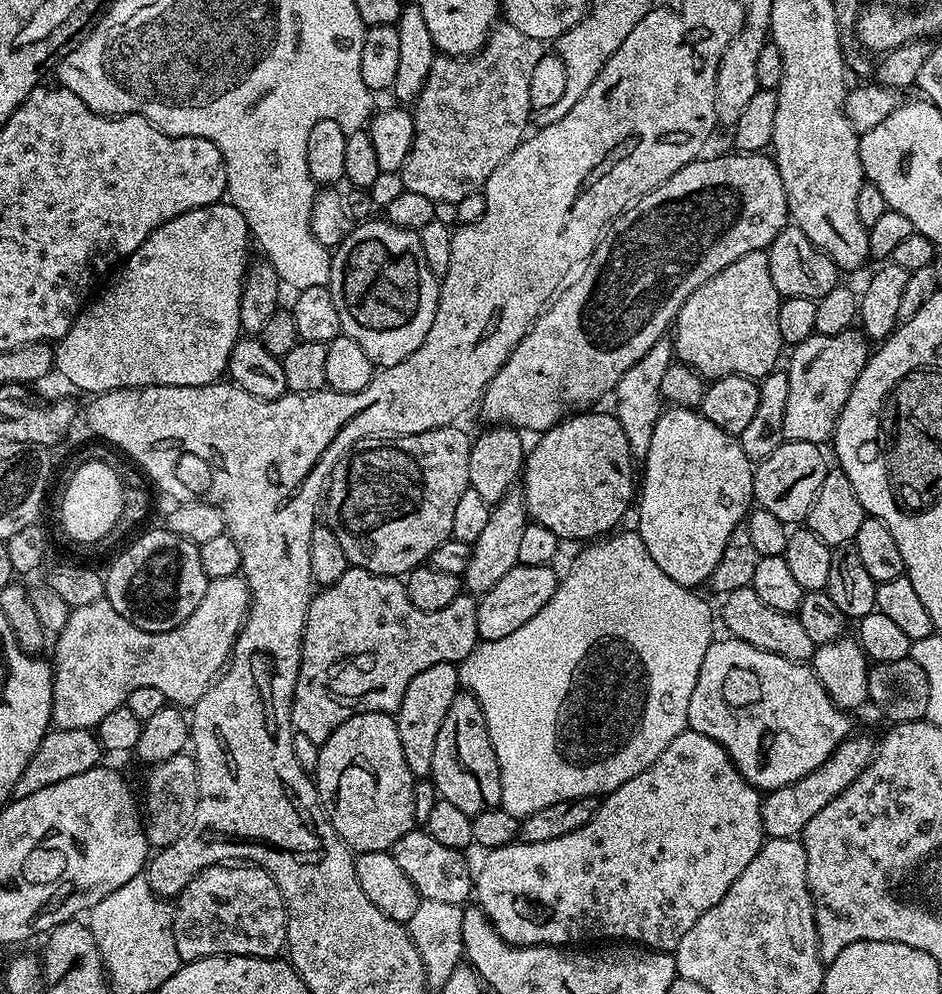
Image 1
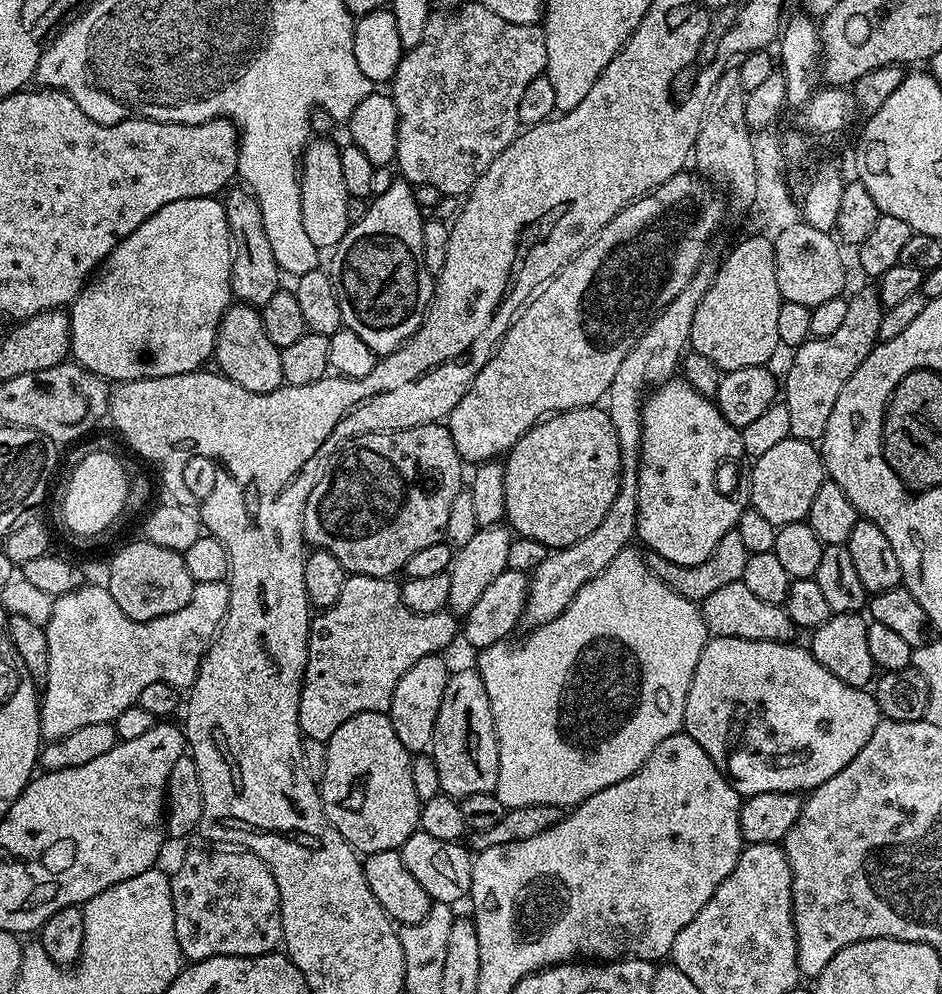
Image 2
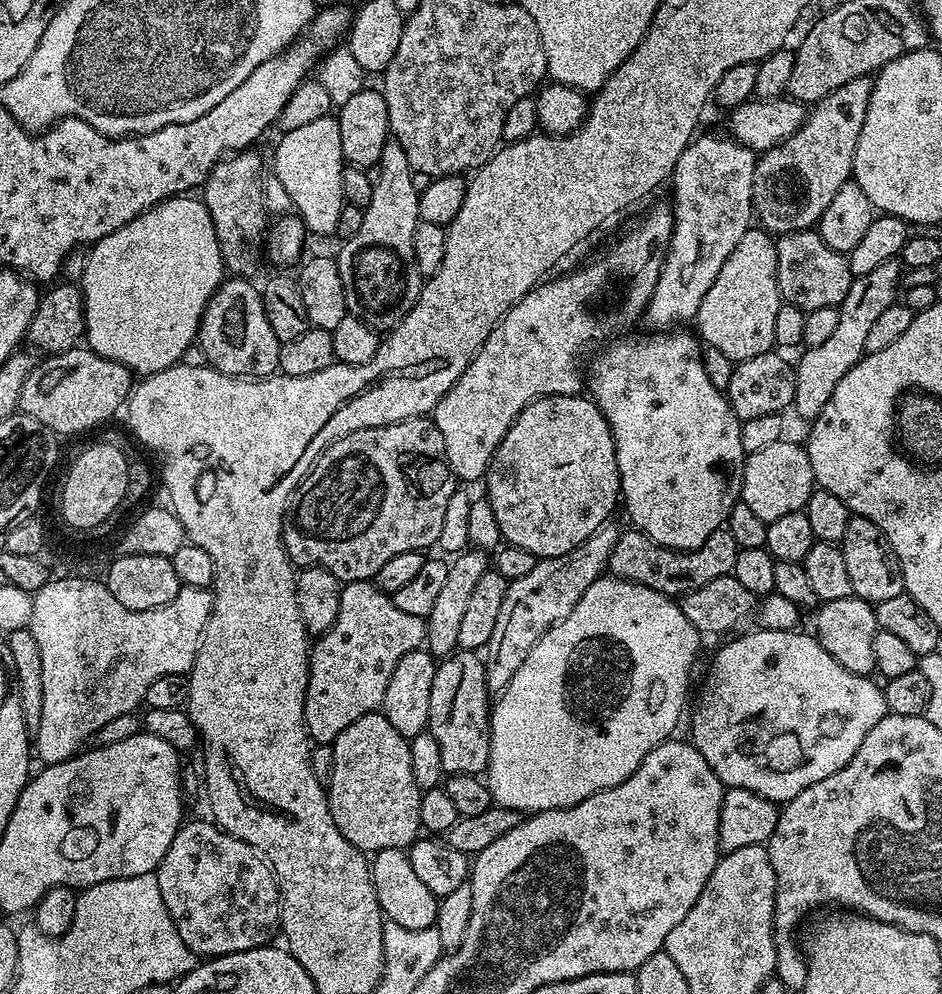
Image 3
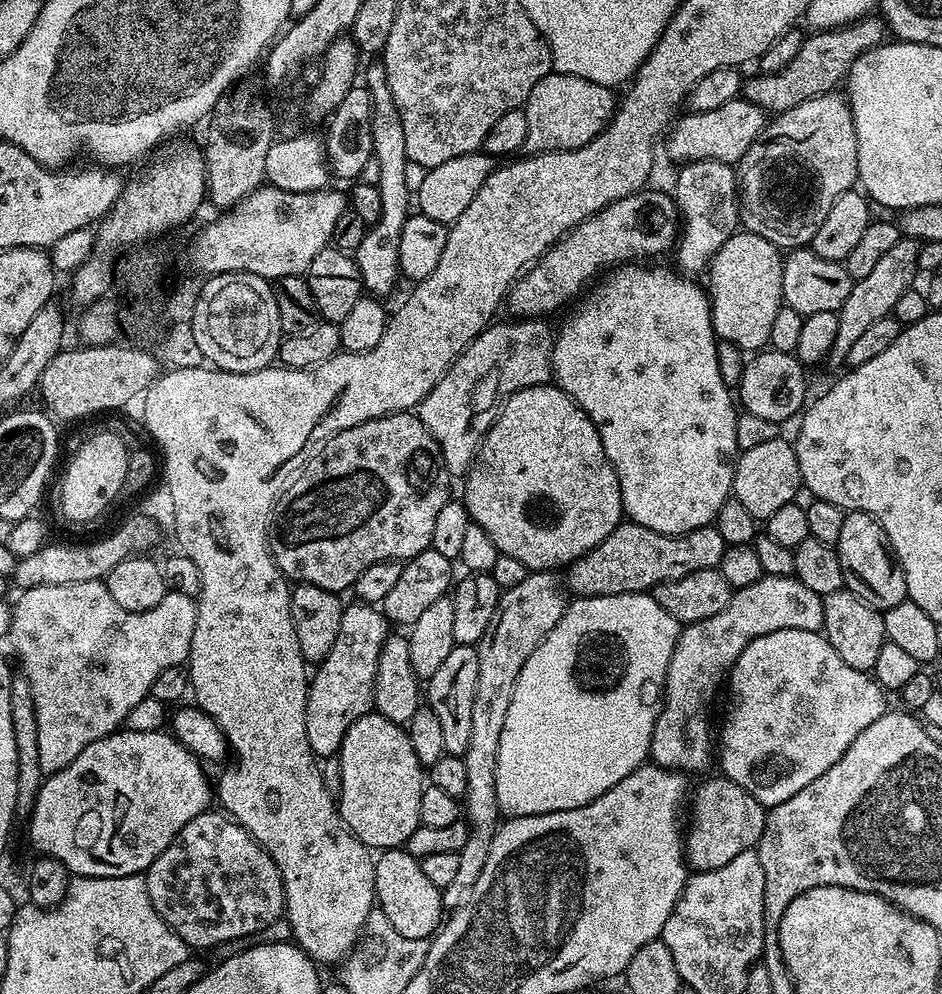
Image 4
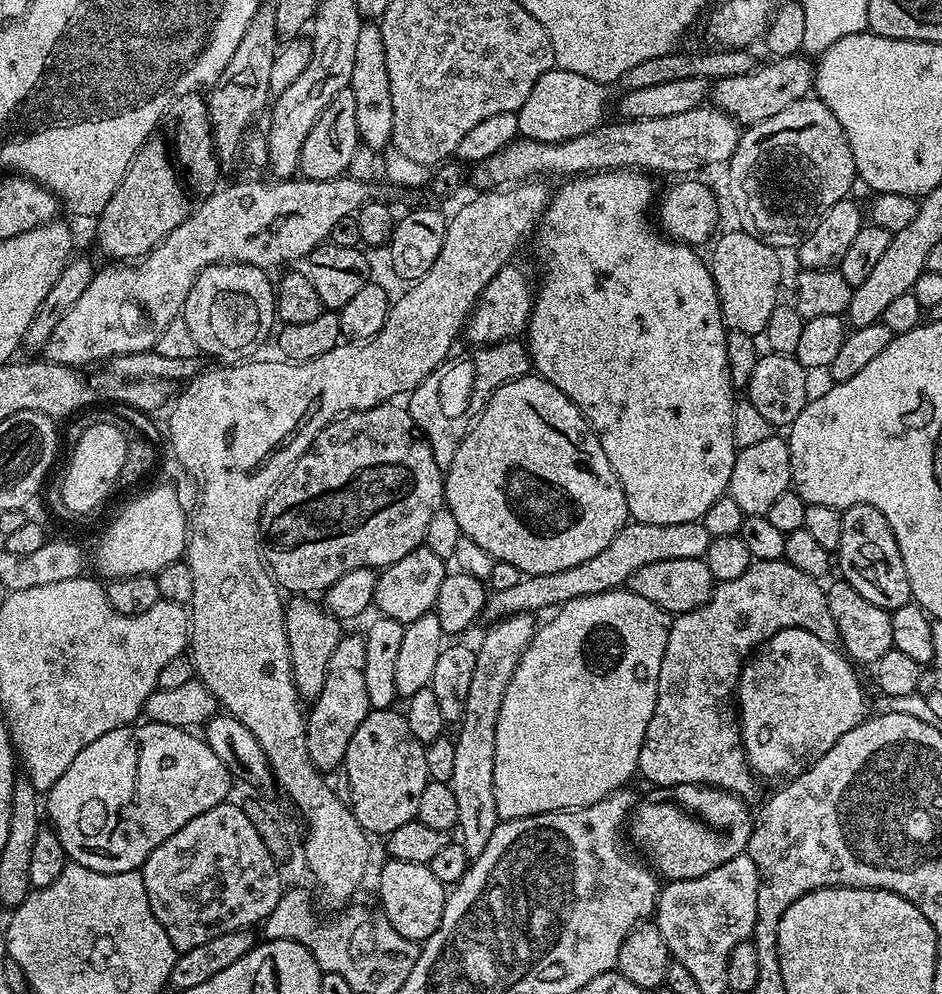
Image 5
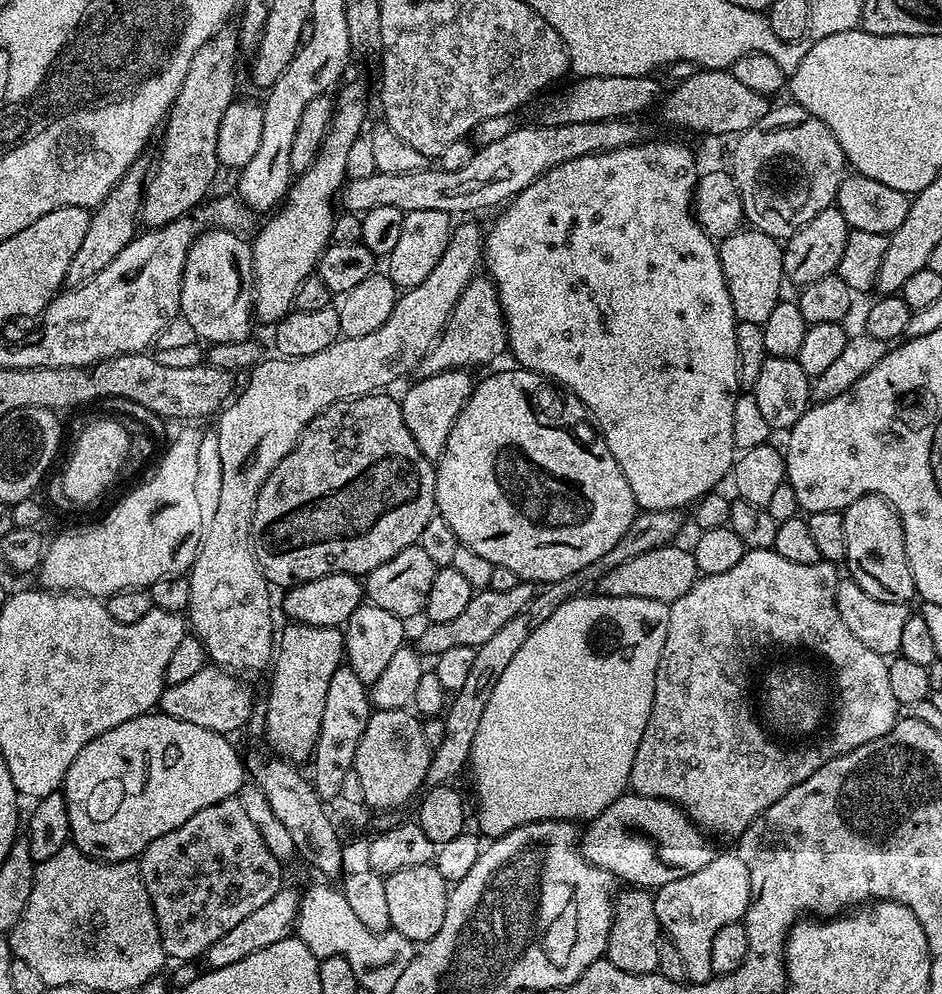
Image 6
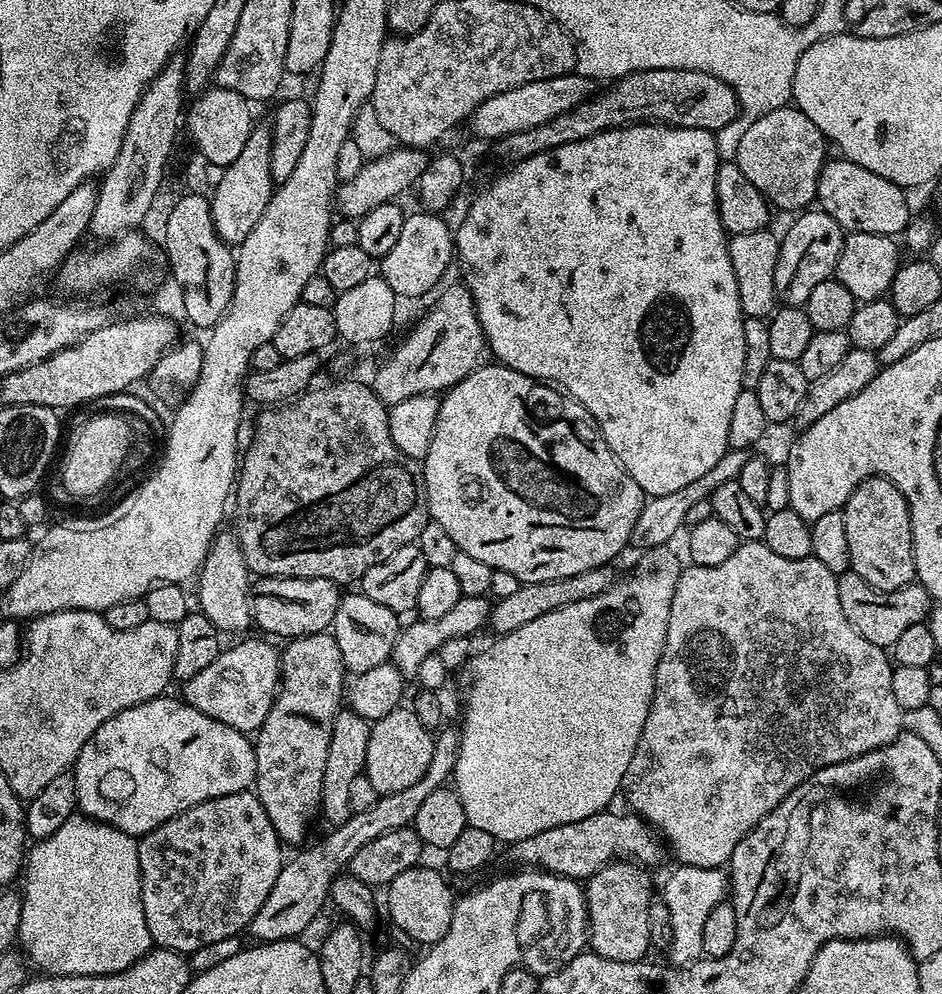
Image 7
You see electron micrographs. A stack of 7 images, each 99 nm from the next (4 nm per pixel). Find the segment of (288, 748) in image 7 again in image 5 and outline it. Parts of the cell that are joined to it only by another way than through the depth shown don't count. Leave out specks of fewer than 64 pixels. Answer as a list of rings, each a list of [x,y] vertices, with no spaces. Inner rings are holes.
[[[296,594],[284,606],[284,625],[286,642],[290,646],[292,677],[296,683],[296,693],[304,702],[314,701],[318,694],[322,694],[322,682],[326,682],[326,666],[330,666],[334,646],[338,646],[342,635],[341,621],[331,616],[323,603],[316,601],[315,604],[312,600],[315,599],[311,595]]]

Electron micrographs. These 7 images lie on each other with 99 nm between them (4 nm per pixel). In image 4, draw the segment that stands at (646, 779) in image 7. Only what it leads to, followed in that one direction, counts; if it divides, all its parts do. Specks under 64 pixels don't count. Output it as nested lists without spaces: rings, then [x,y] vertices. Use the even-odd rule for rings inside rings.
[[[795,575],[763,576],[754,586],[746,586],[733,591],[726,610],[714,614],[714,618],[702,618],[693,624],[685,624],[680,629],[680,637],[674,646],[674,654],[670,654],[670,666],[666,670],[666,682],[662,693],[660,713],[654,722],[652,735],[652,751],[650,760],[662,768],[675,768],[685,774],[693,774],[714,760],[714,728],[708,725],[708,711],[712,708],[712,699],[716,691],[721,691],[727,681],[734,662],[754,638],[762,638],[762,634],[774,634],[774,630],[783,628],[808,628],[812,632],[820,632],[824,627],[824,597],[814,594]]]

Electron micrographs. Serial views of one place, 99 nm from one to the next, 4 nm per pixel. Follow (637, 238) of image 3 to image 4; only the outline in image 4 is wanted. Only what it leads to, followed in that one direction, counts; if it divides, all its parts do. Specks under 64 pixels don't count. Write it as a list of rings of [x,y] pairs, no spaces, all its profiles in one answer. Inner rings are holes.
[[[508,318],[505,324],[493,322],[484,331],[479,332],[472,343],[459,358],[446,370],[444,377],[422,398],[418,405],[420,421],[430,430],[430,434],[438,442],[440,447],[440,459],[444,461],[444,468],[449,477],[463,477],[476,459],[476,451],[484,441],[484,435],[490,430],[490,426],[496,421],[496,413],[500,411],[500,405],[508,399],[512,393],[546,384],[552,380],[552,342],[554,328],[548,325],[544,318]]]

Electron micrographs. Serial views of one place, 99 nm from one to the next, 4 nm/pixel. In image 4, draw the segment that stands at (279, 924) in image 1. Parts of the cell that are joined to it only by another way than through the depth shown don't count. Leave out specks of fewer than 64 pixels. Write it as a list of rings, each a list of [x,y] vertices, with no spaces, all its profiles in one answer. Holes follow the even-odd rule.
[[[220,810],[203,812],[186,822],[173,844],[154,858],[144,881],[154,910],[192,950],[212,950],[218,943],[260,932],[285,915],[284,883],[276,860],[240,823]]]

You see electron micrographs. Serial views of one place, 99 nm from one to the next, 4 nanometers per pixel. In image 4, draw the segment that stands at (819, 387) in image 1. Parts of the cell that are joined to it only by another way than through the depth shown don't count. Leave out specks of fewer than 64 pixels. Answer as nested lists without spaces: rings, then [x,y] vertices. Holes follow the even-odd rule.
[[[901,238],[898,242],[894,242],[894,247],[872,267],[870,274],[866,274],[866,278],[853,283],[850,298],[846,298],[846,302],[840,307],[838,313],[838,334],[834,337],[834,346],[826,359],[828,364],[843,365],[850,354],[850,346],[854,346],[854,341],[873,322],[878,322],[878,318],[891,316],[894,302],[902,298],[907,288],[913,287],[912,279],[918,276],[916,263],[919,249],[920,244],[917,241]]]

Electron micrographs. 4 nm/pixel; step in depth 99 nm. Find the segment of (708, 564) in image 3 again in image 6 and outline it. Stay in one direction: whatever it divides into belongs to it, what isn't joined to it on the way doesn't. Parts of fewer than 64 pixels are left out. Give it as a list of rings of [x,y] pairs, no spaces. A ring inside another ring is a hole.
[[[521,582],[510,590],[485,588],[477,591],[470,598],[470,606],[466,606],[466,610],[462,610],[462,614],[457,614],[451,622],[438,622],[424,626],[420,632],[419,651],[424,654],[429,652],[429,657],[435,658],[441,652],[450,650],[450,646],[470,646],[478,649],[489,641],[506,622],[509,622],[510,618],[514,618],[523,611],[531,603],[533,595],[533,585],[528,582]]]

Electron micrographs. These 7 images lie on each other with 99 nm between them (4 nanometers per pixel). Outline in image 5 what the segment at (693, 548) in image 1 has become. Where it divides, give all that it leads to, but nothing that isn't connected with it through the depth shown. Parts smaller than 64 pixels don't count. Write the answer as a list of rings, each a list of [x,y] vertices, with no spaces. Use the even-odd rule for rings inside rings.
[[[605,170],[605,171],[603,171],[603,172],[593,172],[593,173],[591,173],[591,174],[584,174],[584,175],[581,175],[581,176],[580,176],[580,177],[579,177],[579,178],[568,178],[568,179],[565,179],[565,180],[564,180],[564,181],[563,181],[563,183],[561,183],[561,184],[564,184],[564,185],[562,185],[562,186],[561,186],[561,188],[560,188],[560,189],[558,189],[558,190],[557,190],[557,192],[555,192],[555,191],[553,191],[553,192],[552,192],[552,193],[551,193],[551,196],[550,196],[550,199],[549,199],[549,202],[548,202],[548,208],[547,208],[547,210],[546,210],[546,211],[545,211],[545,212],[544,212],[544,214],[543,214],[543,217],[542,217],[542,219],[541,219],[541,221],[540,221],[540,223],[539,223],[539,225],[538,225],[538,236],[539,236],[539,232],[540,232],[540,248],[541,248],[541,250],[542,250],[542,251],[544,251],[544,253],[542,253],[542,254],[541,254],[541,256],[540,256],[540,264],[541,264],[541,266],[542,266],[542,267],[544,267],[544,277],[542,277],[542,278],[541,278],[541,280],[540,280],[540,284],[539,284],[539,280],[538,280],[538,287],[537,287],[537,288],[536,288],[536,289],[535,289],[535,292],[534,292],[534,299],[533,299],[533,301],[532,301],[532,317],[530,317],[530,319],[529,319],[529,320],[528,320],[528,327],[527,327],[527,329],[526,329],[526,343],[527,343],[527,345],[528,345],[528,355],[529,355],[529,356],[531,356],[531,358],[532,358],[532,366],[533,366],[533,369],[535,369],[535,371],[536,371],[536,372],[537,372],[537,373],[539,373],[539,375],[541,375],[541,376],[543,376],[543,377],[544,377],[544,379],[546,379],[546,380],[549,380],[549,381],[550,381],[550,382],[551,382],[551,383],[552,383],[552,384],[553,384],[553,385],[554,385],[554,386],[558,386],[558,390],[562,390],[562,394],[566,394],[566,395],[567,395],[567,396],[568,396],[568,397],[569,397],[569,398],[570,398],[570,399],[571,399],[571,400],[572,400],[572,401],[574,401],[574,403],[576,403],[576,405],[577,405],[577,406],[578,406],[578,410],[579,410],[579,411],[580,411],[580,412],[581,412],[581,414],[582,414],[582,415],[583,415],[583,416],[584,416],[584,417],[585,417],[585,418],[586,418],[586,419],[588,419],[588,422],[589,422],[589,424],[591,424],[591,425],[592,425],[592,429],[594,429],[594,431],[595,431],[595,432],[596,432],[596,436],[597,436],[597,438],[598,438],[598,439],[599,439],[599,440],[600,440],[600,441],[601,441],[601,442],[602,442],[602,450],[606,450],[606,458],[610,458],[610,466],[614,466],[614,474],[618,474],[618,482],[622,482],[622,490],[623,490],[623,491],[624,491],[624,493],[625,493],[625,494],[626,494],[626,506],[627,506],[627,507],[628,507],[628,514],[629,514],[629,517],[631,517],[631,519],[632,519],[632,520],[633,520],[633,521],[635,521],[635,523],[637,523],[637,524],[673,524],[673,523],[674,523],[674,522],[694,522],[694,521],[695,521],[695,520],[699,520],[699,521],[703,521],[703,518],[704,518],[704,515],[705,515],[705,514],[706,514],[706,510],[710,510],[710,506],[714,506],[714,502],[718,502],[718,498],[719,498],[719,497],[720,497],[720,496],[723,496],[723,495],[725,495],[725,493],[727,493],[727,490],[728,490],[728,483],[729,483],[729,482],[730,482],[730,470],[734,470],[734,458],[735,458],[735,457],[736,457],[736,453],[737,453],[737,451],[738,451],[738,449],[737,449],[737,447],[736,447],[736,439],[735,439],[735,438],[734,438],[734,410],[735,410],[735,409],[736,409],[736,405],[735,405],[735,403],[734,403],[734,389],[733,389],[733,386],[732,386],[732,379],[731,379],[731,378],[730,378],[730,370],[729,370],[729,369],[728,369],[728,355],[727,355],[727,354],[726,354],[726,338],[727,338],[727,337],[728,337],[728,332],[727,332],[727,331],[726,331],[726,329],[725,329],[725,327],[724,327],[724,319],[723,319],[723,318],[722,318],[722,310],[721,310],[721,309],[720,309],[720,299],[719,299],[719,298],[718,298],[718,290],[717,290],[717,289],[716,289],[716,287],[715,287],[715,286],[714,286],[714,278],[713,278],[713,277],[712,277],[712,270],[711,270],[711,267],[709,267],[709,265],[708,265],[708,264],[707,264],[707,263],[706,263],[706,260],[705,260],[705,257],[704,257],[704,260],[703,260],[703,258],[702,258],[702,257],[700,257],[700,256],[699,256],[699,254],[698,254],[698,253],[696,253],[696,252],[699,252],[699,251],[697,251],[697,249],[696,249],[696,248],[695,248],[695,247],[693,247],[693,245],[691,245],[691,244],[682,244],[682,243],[680,243],[680,241],[678,241],[678,240],[674,240],[674,239],[671,239],[671,238],[669,238],[669,237],[668,237],[668,236],[667,236],[667,235],[664,235],[664,234],[661,234],[661,233],[660,233],[660,232],[659,232],[659,231],[657,231],[657,229],[656,229],[656,228],[655,228],[655,227],[654,227],[654,224],[653,224],[653,228],[654,228],[654,229],[652,229],[652,224],[651,224],[651,222],[650,222],[650,221],[648,221],[648,207],[650,207],[650,206],[651,206],[651,204],[652,204],[652,207],[653,207],[653,204],[654,204],[654,196],[653,196],[653,200],[652,200],[652,180],[651,180],[651,179],[652,179],[652,180],[653,180],[653,177],[652,177],[652,176],[651,176],[651,175],[648,175],[648,174],[645,174],[645,173],[644,173],[644,172],[643,172],[643,171],[640,171],[640,170]]]

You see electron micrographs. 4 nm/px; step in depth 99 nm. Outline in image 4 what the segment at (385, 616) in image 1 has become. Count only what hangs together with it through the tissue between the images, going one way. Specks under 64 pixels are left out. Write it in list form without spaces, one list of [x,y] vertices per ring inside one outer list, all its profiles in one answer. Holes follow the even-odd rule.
[[[359,602],[349,603],[345,607],[342,622],[338,626],[338,638],[334,638],[330,654],[326,654],[326,658],[315,665],[308,685],[306,738],[317,758],[337,755],[342,738],[346,738],[346,730],[354,726],[359,716],[373,711],[378,654],[389,635],[389,622],[379,607]]]

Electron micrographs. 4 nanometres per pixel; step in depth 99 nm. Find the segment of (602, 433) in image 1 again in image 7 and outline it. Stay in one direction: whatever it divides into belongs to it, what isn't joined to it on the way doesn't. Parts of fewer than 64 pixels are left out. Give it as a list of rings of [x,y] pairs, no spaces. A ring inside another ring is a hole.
[[[499,362],[485,363],[483,368],[474,370],[443,393],[434,434],[424,455],[422,467],[424,467],[422,491],[428,502],[430,519],[445,528],[446,534],[454,538],[459,551],[471,554],[473,558],[486,562],[486,566],[491,568],[510,570],[510,574],[514,574],[514,578],[518,578],[521,584],[570,578],[574,574],[582,574],[582,570],[594,570],[603,564],[612,564],[615,556],[624,547],[629,547],[632,531],[646,501],[644,491],[640,489],[638,482],[634,482],[634,478],[630,478],[627,470],[620,465],[606,438],[596,427],[595,420],[577,400],[565,394],[559,387],[530,378]]]

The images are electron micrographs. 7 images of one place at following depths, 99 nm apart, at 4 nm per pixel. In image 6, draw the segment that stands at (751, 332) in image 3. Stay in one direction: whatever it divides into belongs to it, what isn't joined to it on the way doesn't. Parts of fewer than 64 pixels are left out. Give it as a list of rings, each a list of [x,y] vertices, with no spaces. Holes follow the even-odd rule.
[[[741,230],[719,241],[722,274],[730,290],[730,302],[739,322],[754,322],[764,325],[770,318],[770,310],[782,299],[780,283],[785,283],[784,249],[781,241],[755,230]]]

